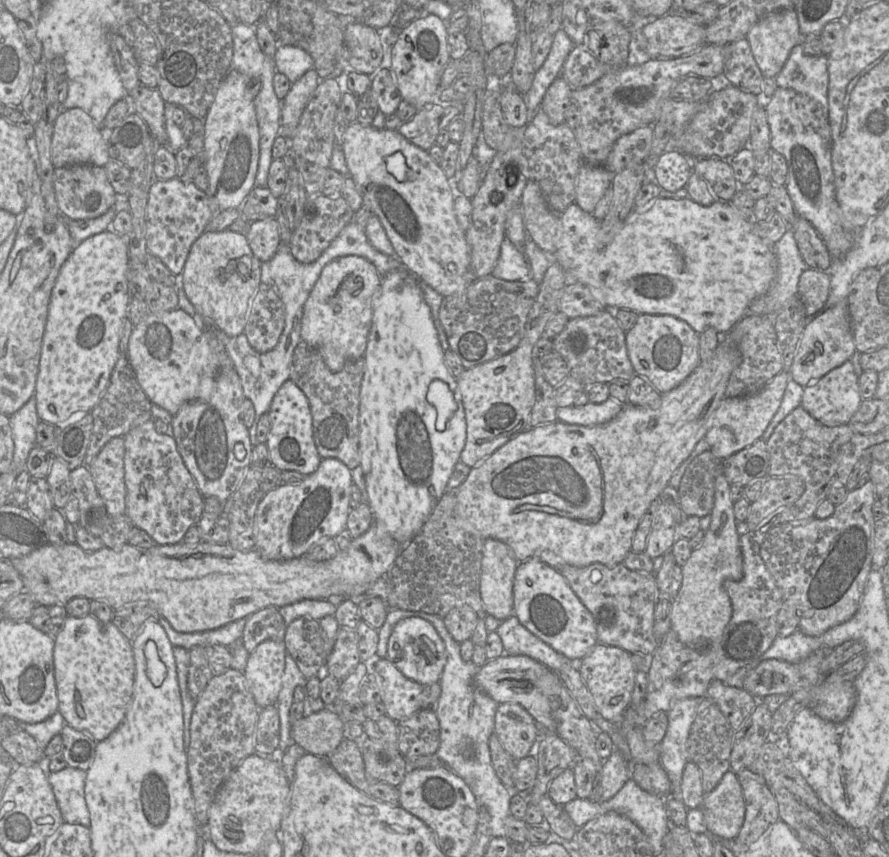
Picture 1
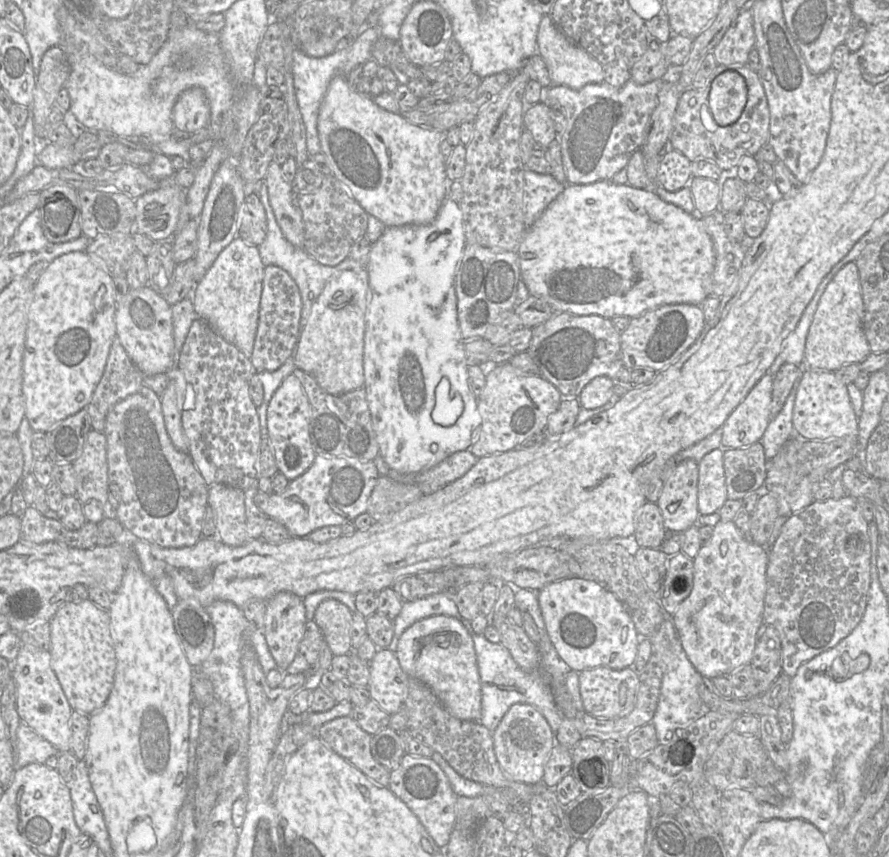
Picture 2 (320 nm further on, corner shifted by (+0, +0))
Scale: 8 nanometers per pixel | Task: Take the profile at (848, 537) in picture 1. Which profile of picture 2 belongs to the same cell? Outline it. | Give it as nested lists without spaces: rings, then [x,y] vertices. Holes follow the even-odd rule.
[[[847,494],[838,500],[831,497],[825,501],[813,501],[809,506],[787,519],[781,528],[777,540],[769,548],[763,621],[767,626],[773,626],[779,634],[782,647],[782,673],[788,675],[790,678],[795,675],[801,664],[833,648],[842,639],[847,637],[862,619],[868,601],[870,586],[870,538],[868,525],[869,523],[861,514],[857,499]]]

